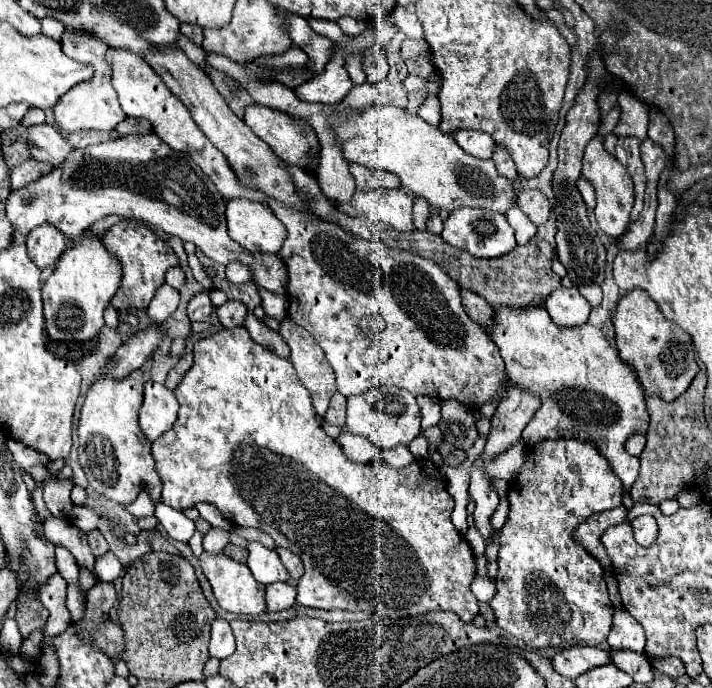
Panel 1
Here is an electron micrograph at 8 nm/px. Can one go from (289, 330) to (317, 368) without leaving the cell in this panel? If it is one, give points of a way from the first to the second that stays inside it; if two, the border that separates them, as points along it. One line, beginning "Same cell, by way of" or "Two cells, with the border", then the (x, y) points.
Same cell, by way of (296, 351)

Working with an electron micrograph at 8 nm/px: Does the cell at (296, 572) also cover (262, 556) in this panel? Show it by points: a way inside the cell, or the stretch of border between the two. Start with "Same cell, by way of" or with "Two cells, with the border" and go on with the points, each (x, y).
Two cells, with the border (275, 548), (276, 553), (278, 553), (280, 559), (282, 560), (282, 563), (285, 565), (285, 568), (288, 570), (288, 573), (290, 574), (289, 582)

